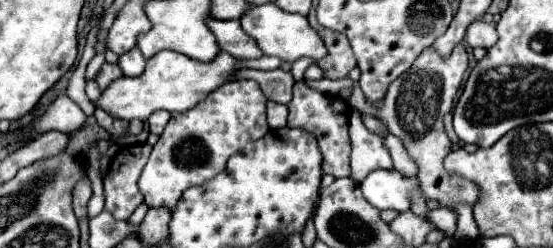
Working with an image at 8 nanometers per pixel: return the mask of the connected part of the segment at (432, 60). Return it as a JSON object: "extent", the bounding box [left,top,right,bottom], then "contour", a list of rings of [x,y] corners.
{"extent":[349,44,481,208],"contour":[[[463,44],[455,46],[447,58],[443,58],[433,46],[429,46],[417,56],[413,66],[389,86],[387,94],[379,102],[371,104],[367,101],[359,86],[353,88],[353,94],[349,98],[349,104],[353,108],[357,108],[367,116],[383,120],[389,132],[403,140],[411,158],[419,164],[419,184],[423,188],[425,198],[437,200],[441,206],[447,208],[455,208],[457,204],[473,206],[481,196],[479,186],[463,180],[461,176],[449,174],[443,166],[445,156],[451,152],[451,140],[445,134],[443,116],[453,110],[455,96],[461,86],[465,70],[467,70],[467,50]]]}

